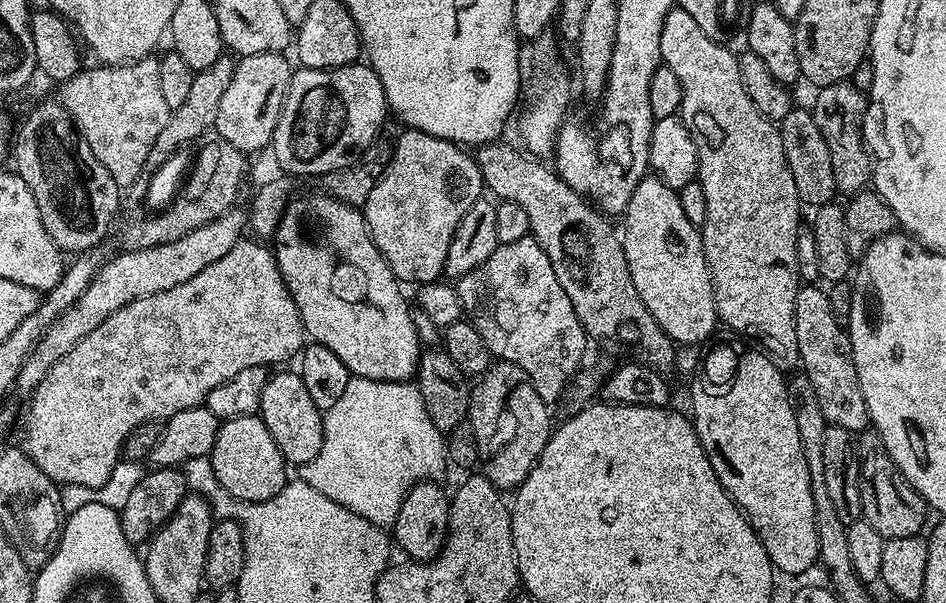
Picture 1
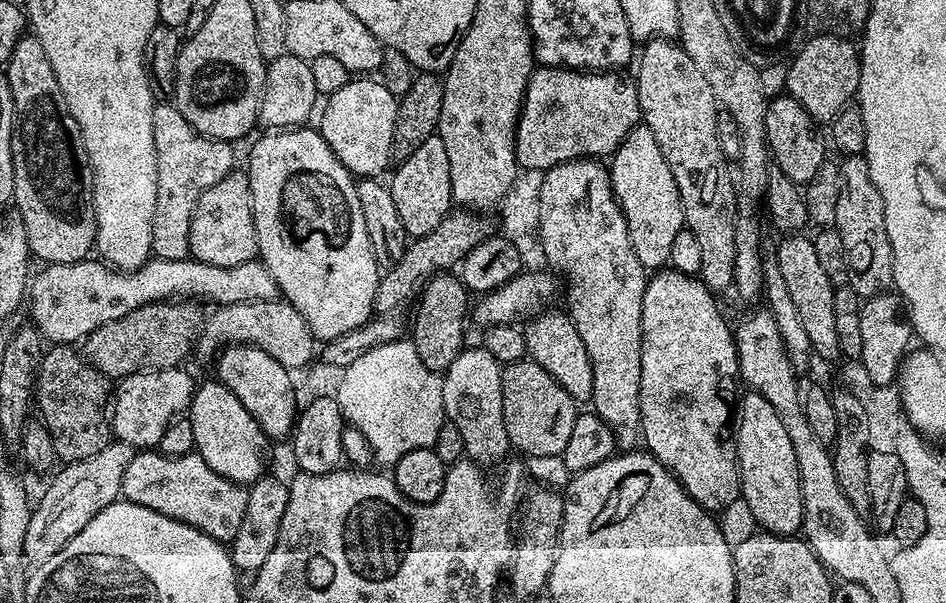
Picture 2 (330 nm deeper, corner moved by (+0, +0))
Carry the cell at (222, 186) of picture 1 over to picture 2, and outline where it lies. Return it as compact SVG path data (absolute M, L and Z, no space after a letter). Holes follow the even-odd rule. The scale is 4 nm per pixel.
M233 170L222 182L214 182L210 190L198 198L194 206L194 214L190 218L190 234L188 235L188 250L191 259L206 262L210 266L242 266L242 262L257 259L260 247L254 230L254 210L247 171Z

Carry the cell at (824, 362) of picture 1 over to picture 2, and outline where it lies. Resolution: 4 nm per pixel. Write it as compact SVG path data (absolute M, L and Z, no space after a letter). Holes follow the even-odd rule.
M788 234L777 243L778 267L782 270L787 289L790 290L791 301L802 320L803 329L810 338L810 346L817 357L824 360L841 359L838 346L838 330L834 323L834 294L836 288L826 278L826 270L814 251L812 240L804 234Z

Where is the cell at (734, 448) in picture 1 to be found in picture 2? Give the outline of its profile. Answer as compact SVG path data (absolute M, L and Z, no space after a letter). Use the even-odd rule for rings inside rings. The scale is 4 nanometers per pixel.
M751 390L745 391L738 400L738 415L734 420L734 435L736 437L736 461L740 467L740 496L742 504L748 507L748 512L761 524L763 531L769 536L791 536L795 537L797 533L804 527L804 499L802 498L802 490L800 489L800 479L798 478L798 458L794 458L794 442L790 442L790 434L786 434L786 426L782 426L782 418L778 414L778 410L774 410L774 406L770 406L770 402L766 402L766 398L762 398L762 394Z

